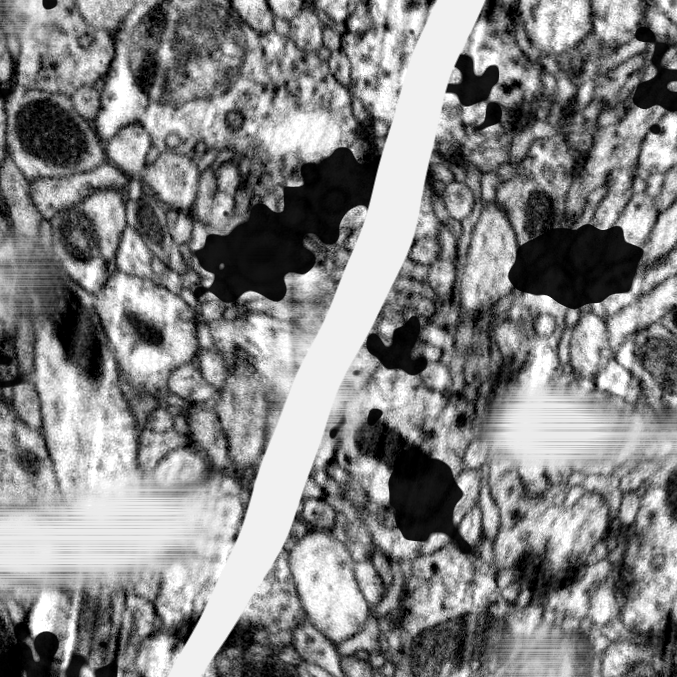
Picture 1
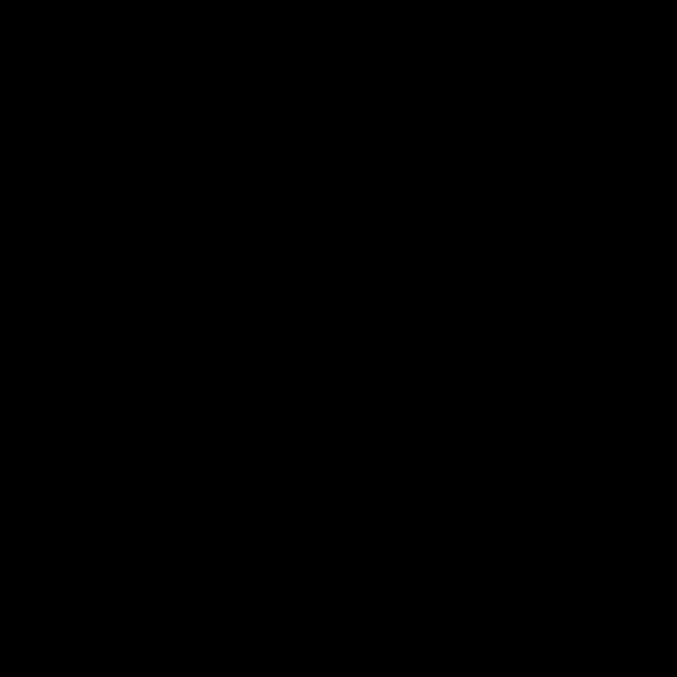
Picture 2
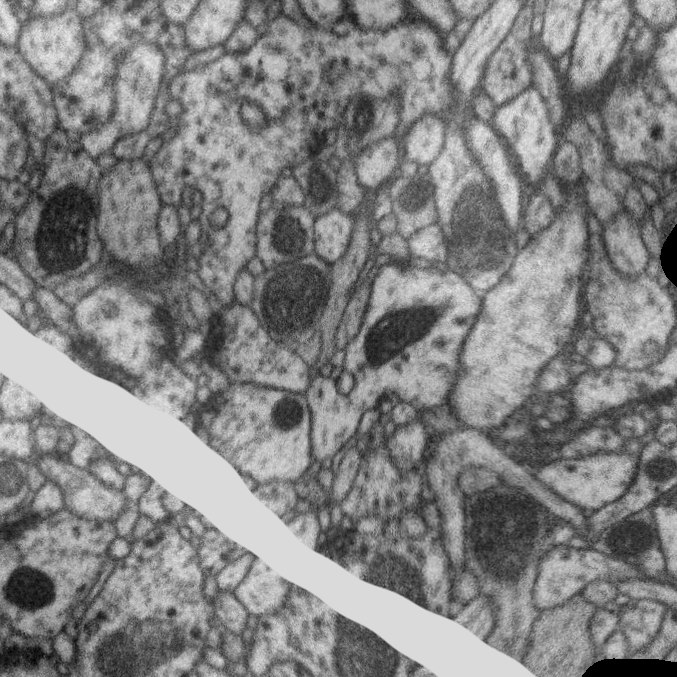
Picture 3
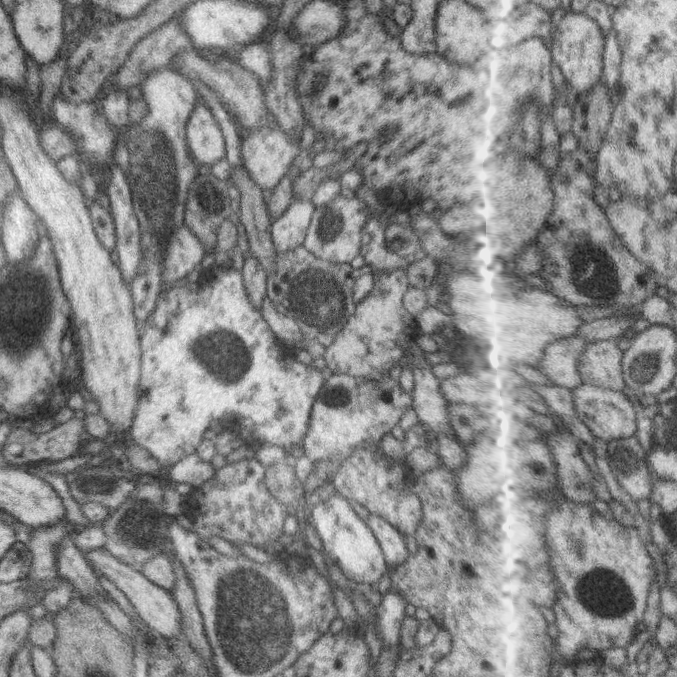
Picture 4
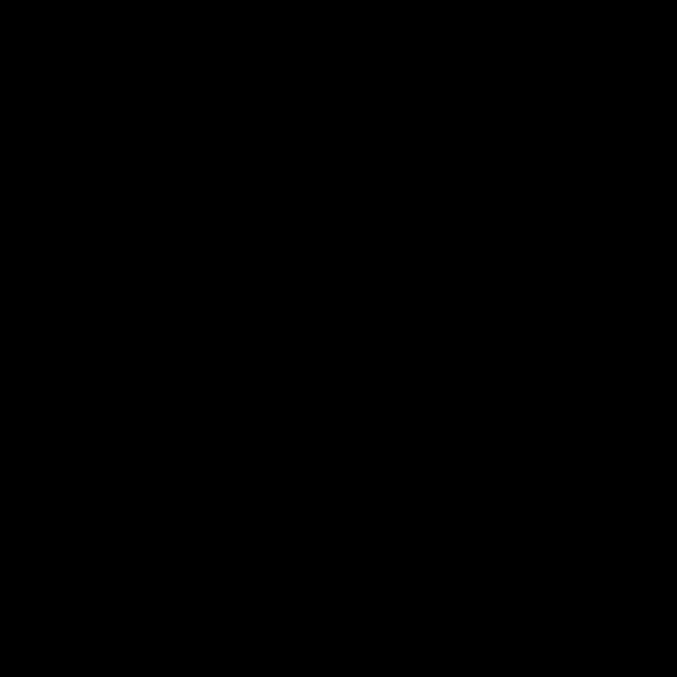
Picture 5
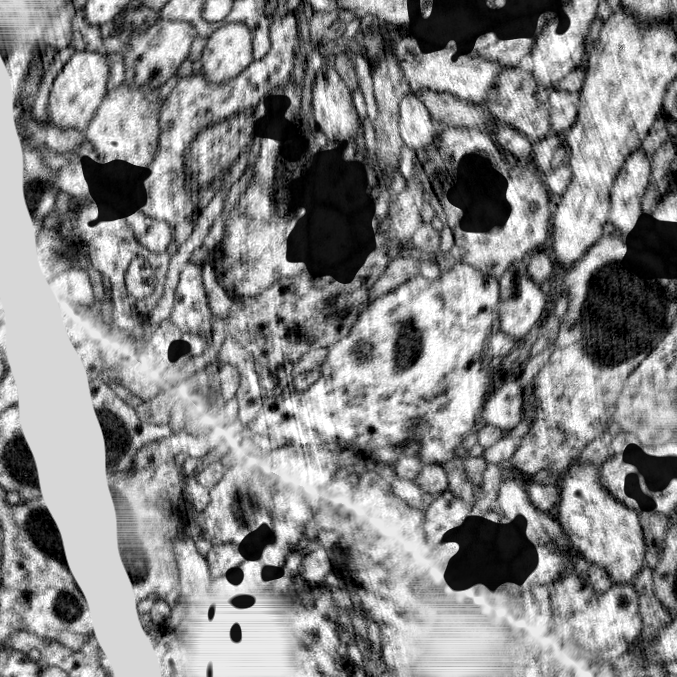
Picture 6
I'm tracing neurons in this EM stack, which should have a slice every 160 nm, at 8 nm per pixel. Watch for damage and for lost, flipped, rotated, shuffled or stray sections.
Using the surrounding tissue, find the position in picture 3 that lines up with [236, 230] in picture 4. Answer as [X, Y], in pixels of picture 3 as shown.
[389, 216]

